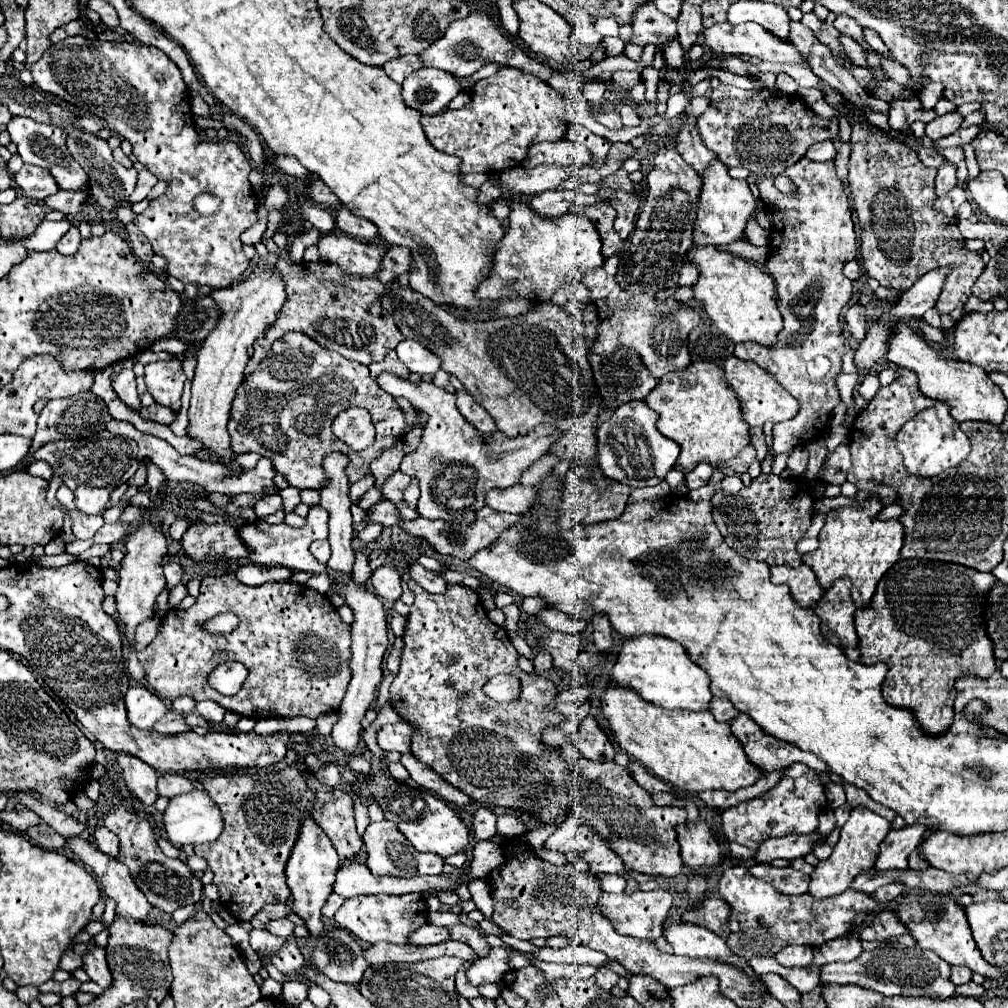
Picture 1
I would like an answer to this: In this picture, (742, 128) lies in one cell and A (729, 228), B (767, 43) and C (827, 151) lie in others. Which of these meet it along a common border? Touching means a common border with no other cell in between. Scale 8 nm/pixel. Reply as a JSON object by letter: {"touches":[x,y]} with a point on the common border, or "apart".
{"A":{"touches":[722,162]},"B":"apart","C":{"touches":[815,143]}}

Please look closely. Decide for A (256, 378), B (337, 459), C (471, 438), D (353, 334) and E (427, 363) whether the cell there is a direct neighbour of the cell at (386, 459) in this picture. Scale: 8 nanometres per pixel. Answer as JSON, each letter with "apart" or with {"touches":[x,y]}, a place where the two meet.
{"A":{"touches":[380,455]},"B":"apart","C":{"touches":[400,462]},"D":"apart","E":"apart"}

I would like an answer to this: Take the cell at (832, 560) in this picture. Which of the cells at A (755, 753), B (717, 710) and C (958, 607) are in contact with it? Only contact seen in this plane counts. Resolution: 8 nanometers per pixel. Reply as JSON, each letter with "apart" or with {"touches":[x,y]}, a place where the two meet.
{"A":"apart","B":"apart","C":{"touches":[876,586]}}

